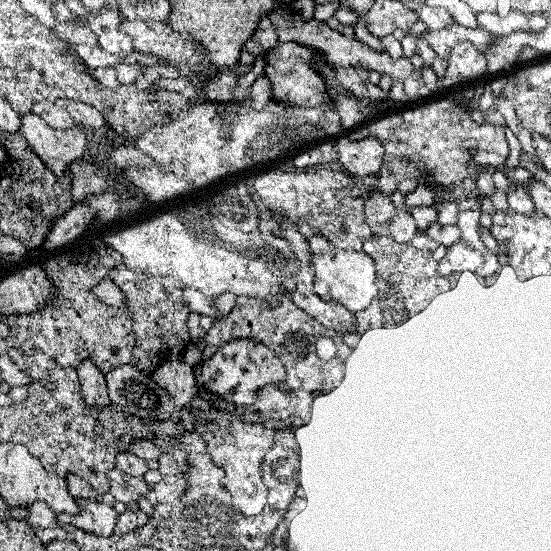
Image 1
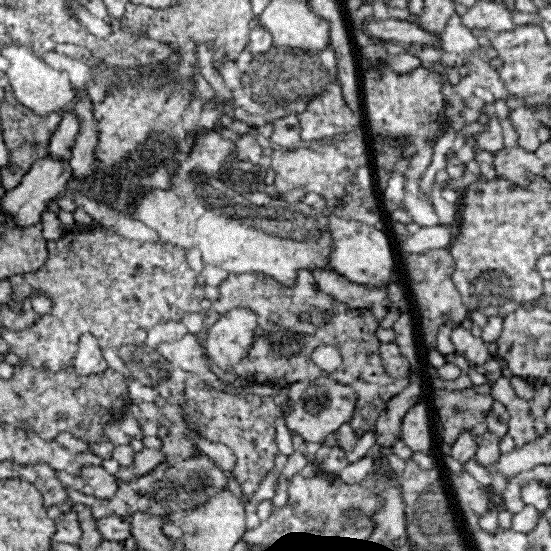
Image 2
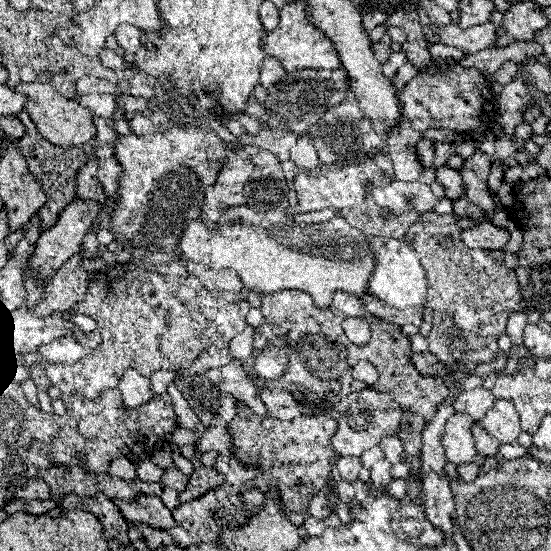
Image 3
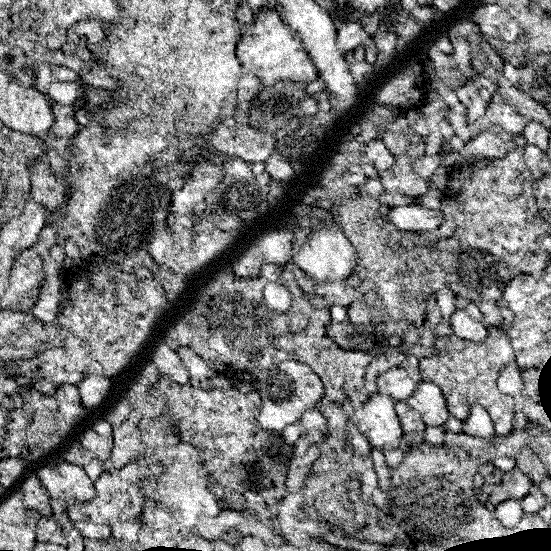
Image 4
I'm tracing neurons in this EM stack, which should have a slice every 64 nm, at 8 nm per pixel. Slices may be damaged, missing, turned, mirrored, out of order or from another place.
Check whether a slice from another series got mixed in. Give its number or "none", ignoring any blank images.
none

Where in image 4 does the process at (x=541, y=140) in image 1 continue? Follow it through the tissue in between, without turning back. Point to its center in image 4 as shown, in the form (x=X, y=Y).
(x=501, y=116)

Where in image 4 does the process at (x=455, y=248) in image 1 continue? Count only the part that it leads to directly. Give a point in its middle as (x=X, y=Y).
(x=413, y=219)

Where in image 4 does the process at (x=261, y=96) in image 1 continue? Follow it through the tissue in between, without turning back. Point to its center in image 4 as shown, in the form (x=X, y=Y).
(x=248, y=90)

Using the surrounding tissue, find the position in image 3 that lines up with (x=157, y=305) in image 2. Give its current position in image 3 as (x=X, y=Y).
(x=200, y=329)

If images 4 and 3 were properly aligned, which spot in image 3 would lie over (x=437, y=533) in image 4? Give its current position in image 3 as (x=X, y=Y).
(x=511, y=545)

